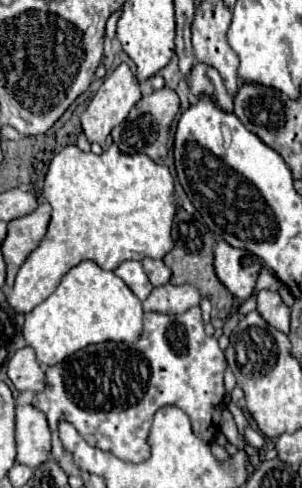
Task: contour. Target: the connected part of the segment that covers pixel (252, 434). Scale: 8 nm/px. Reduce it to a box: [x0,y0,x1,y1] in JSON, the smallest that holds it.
[245,425,265,449]

